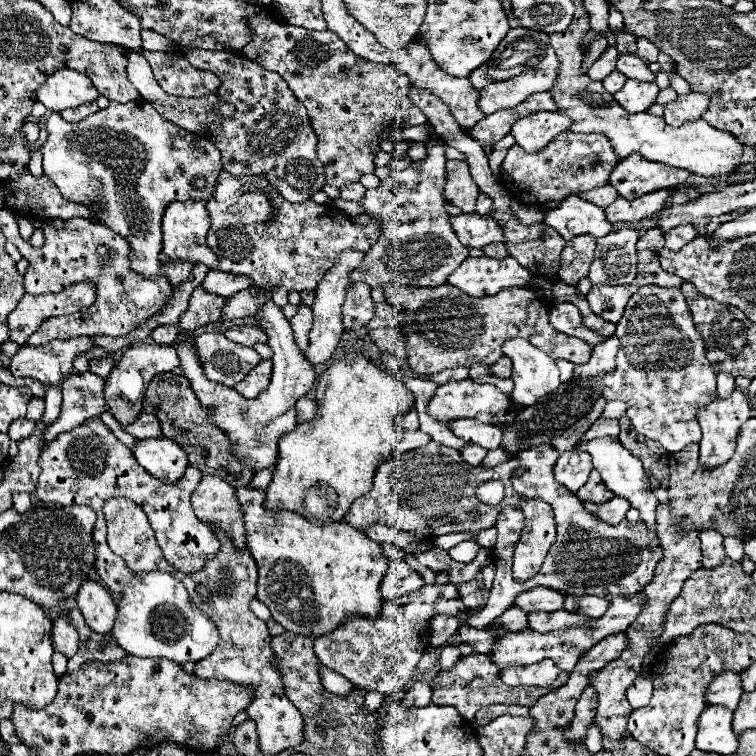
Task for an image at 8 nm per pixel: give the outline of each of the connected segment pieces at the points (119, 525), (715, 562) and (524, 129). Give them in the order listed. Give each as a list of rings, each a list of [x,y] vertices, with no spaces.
[[[112,498],[104,506],[104,516],[108,524],[108,546],[114,554],[122,556],[130,570],[134,572],[152,572],[152,570],[164,570],[168,572],[172,566],[164,560],[162,550],[152,534],[152,526],[146,518],[146,514],[130,500],[126,498]]]
[[[702,530],[700,532],[700,540],[702,540],[702,562],[704,568],[712,570],[714,566],[720,566],[720,562],[724,562],[726,554],[724,554],[724,536],[718,534],[716,530]]]
[[[542,110],[520,118],[510,132],[516,138],[516,144],[520,144],[526,152],[536,152],[570,126],[572,120],[566,114]]]

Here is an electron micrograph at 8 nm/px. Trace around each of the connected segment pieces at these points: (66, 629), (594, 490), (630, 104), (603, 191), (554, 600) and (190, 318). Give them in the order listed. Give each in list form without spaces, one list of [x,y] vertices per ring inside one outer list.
[[[66,616],[54,620],[52,626],[52,644],[56,650],[60,650],[64,656],[74,656],[78,650],[78,632],[70,624]]]
[[[594,468],[590,472],[588,482],[576,492],[576,496],[584,502],[608,502],[614,494],[604,486],[604,480],[600,478],[600,472]]]
[[[626,80],[624,88],[614,94],[616,102],[630,114],[634,112],[646,112],[658,96],[658,86],[654,82],[636,82],[636,80]]]
[[[604,186],[604,188],[596,188],[592,192],[582,194],[582,198],[588,198],[592,204],[596,204],[600,208],[606,208],[606,206],[610,206],[616,200],[616,194],[614,194],[612,186]]]
[[[536,586],[528,592],[522,592],[516,600],[516,606],[520,606],[524,612],[554,612],[564,606],[564,594],[556,594],[554,590],[548,590],[546,586]]]
[[[196,288],[190,296],[190,304],[188,310],[182,314],[178,326],[180,330],[186,332],[194,332],[196,328],[210,324],[210,322],[218,322],[220,320],[220,310],[222,310],[224,298],[222,296],[214,296],[204,292],[202,288]]]

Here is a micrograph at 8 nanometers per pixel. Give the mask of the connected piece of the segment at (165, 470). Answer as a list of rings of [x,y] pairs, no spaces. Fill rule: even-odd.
[[[164,436],[136,440],[132,454],[140,466],[164,482],[176,482],[188,466],[188,456],[184,450]]]

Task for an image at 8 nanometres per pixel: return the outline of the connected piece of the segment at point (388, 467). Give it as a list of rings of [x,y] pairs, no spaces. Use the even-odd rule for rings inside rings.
[[[430,442],[420,450],[406,452],[402,458],[384,460],[376,470],[372,490],[352,502],[344,520],[358,530],[372,524],[388,524],[424,540],[434,540],[436,536],[450,532],[470,532],[472,536],[478,536],[482,530],[494,526],[496,516],[504,506],[504,502],[488,506],[466,494],[466,490],[476,490],[486,480],[486,474],[482,472],[484,468],[468,466],[458,450]],[[472,510],[480,512],[480,520],[470,520]]]

